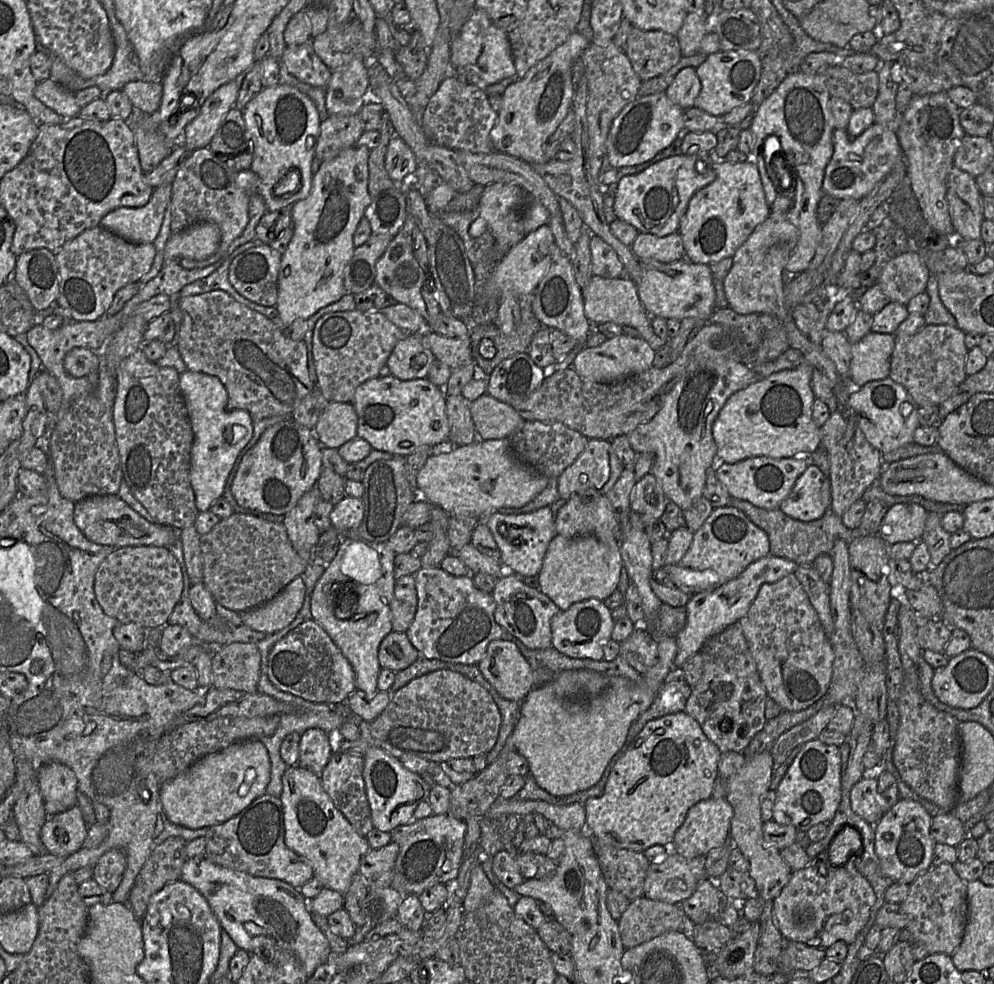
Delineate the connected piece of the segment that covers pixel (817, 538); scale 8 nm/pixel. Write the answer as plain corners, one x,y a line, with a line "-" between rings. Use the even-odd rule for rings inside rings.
731,497
728,506
742,511
752,523
767,534
771,555
789,559
800,566
813,565
818,556
823,554
830,555
837,540
843,540
849,545
856,533
843,525
842,516
836,515
831,507
821,518
803,522
787,516
780,509
767,510
759,508
750,502
733,497

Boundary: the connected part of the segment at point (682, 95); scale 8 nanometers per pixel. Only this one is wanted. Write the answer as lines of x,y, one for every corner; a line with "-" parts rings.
686,67
678,72
664,92
673,103
686,110
695,106
700,90
701,82
696,74
696,68

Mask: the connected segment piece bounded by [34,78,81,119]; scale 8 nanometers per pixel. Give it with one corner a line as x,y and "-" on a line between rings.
49,78
36,84
34,95
45,106
65,119
79,115
81,107
76,102
75,93

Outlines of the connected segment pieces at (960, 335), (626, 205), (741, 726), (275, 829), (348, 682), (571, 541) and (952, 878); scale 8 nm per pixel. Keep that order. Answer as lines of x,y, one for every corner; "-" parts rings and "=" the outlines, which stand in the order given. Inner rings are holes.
925,325
915,335
895,337
889,378
903,385
919,407
941,405
966,379
965,332
948,325
=
710,151
693,155
681,153
660,160
639,173
624,175
615,193
613,209
616,217
639,232
660,237
677,232
691,197
715,180
715,161
714,152
=
736,622
709,638
700,654
703,658
703,674
692,687
684,712
698,722
706,737
721,753
743,753
766,723
767,693
741,625
=
264,794
230,820
209,827
205,858
210,862
254,877
278,879
300,889
314,877
310,864
284,842
285,826
280,798
=
313,619
304,621
276,642
268,656
268,677
271,683
283,692
312,703
328,704
333,707
344,706
347,711
345,702
357,690
352,665
329,634
=
556,535
549,544
538,574
540,591
561,610
591,598
604,601
617,588
623,567
616,538
602,542
593,535
567,538
=
951,864
932,866
917,876
909,884
909,892
906,899
899,905
907,917
905,929
926,947
929,954
943,953
952,955
957,950
962,942
967,923
967,882
956,874

